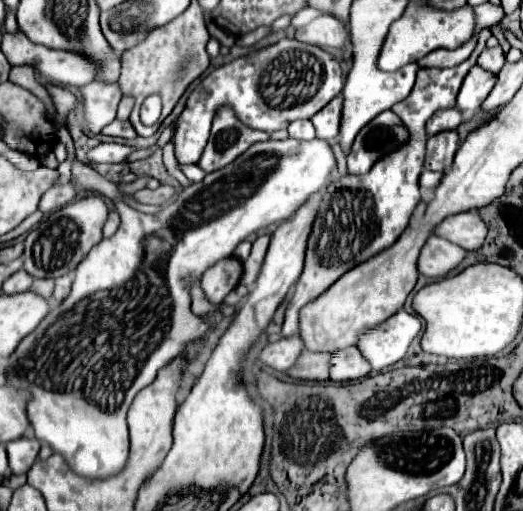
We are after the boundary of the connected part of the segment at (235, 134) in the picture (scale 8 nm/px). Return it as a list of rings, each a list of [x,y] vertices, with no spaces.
[[[220,109],[212,125],[208,145],[204,147],[202,157],[198,161],[198,167],[204,169],[204,173],[222,169],[238,155],[242,155],[252,143],[262,139],[270,139],[268,133],[250,129],[242,125],[230,109]]]

